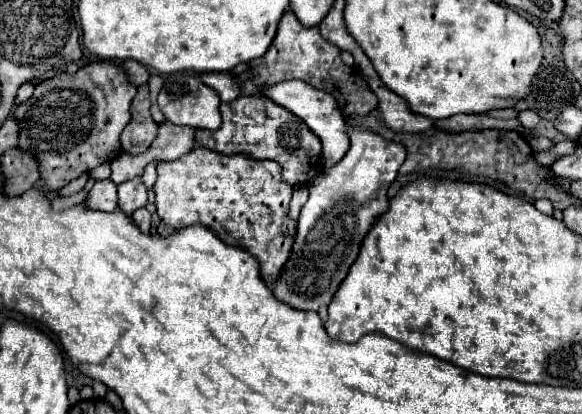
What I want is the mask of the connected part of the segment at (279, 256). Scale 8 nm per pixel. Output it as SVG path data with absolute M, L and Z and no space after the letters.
M194 148L178 160L166 160L158 164L158 180L154 184L156 212L162 222L180 230L184 226L202 224L216 232L216 236L230 244L248 250L260 262L260 272L266 284L274 284L282 272L282 266L290 258L296 238L296 220L288 220L288 204L292 186L280 176L280 164L272 160L254 160L244 154L218 154L208 148Z

